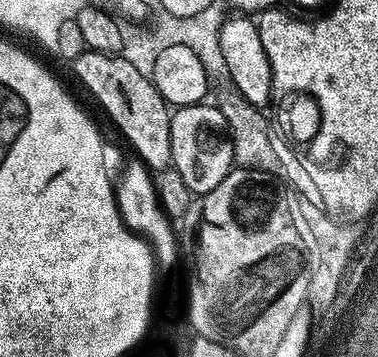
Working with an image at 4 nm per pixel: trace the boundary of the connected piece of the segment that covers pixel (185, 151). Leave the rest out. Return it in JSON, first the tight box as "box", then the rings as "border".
{"box":[171,104,234,196],"border":[[[198,104],[179,106],[172,111],[171,128],[171,166],[182,176],[183,182],[193,196],[211,192],[227,172],[234,169],[233,145],[229,142],[229,126],[220,105]]]}

